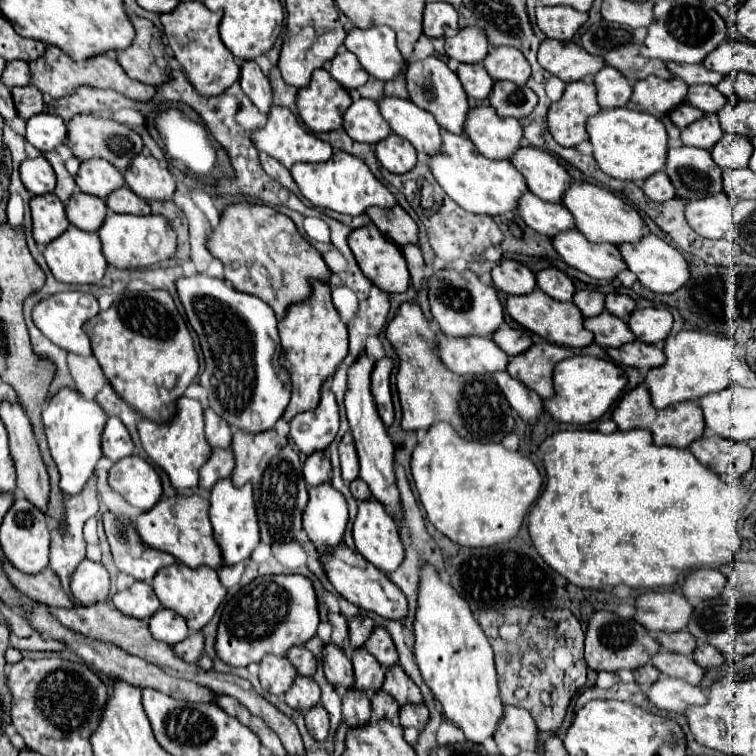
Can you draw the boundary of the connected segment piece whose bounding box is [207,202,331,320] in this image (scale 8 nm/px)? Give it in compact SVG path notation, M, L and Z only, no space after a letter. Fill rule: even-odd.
M249 202L227 204L221 212L219 224L211 230L211 234L207 238L207 250L223 262L223 266L225 266L225 276L223 278L229 280L235 290L245 292L245 294L253 294L253 296L261 298L265 304L269 304L273 308L273 312L277 314L277 320L283 318L285 310L293 302L305 300L305 296L311 292L311 282L309 280L315 278L315 280L321 280L321 282L329 282L329 278L331 278L331 270L327 268L325 260L299 234L293 220L287 218L285 214L281 214L281 212L275 212L273 208L269 208L265 204L249 204Z

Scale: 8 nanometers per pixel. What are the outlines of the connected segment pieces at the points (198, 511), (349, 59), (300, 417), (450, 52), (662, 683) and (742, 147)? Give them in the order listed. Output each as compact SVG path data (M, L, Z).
M197 494L191 496L173 496L163 498L153 506L149 512L143 512L135 518L137 532L141 540L157 550L165 550L189 568L209 566L213 570L221 568L221 550L217 550L217 542L213 542L213 528L209 524L209 500L199 498Z
M349 52L337 54L331 60L331 70L329 72L347 90L363 86L367 82L367 78L369 78L369 74L365 72L365 68L357 62L357 56L349 54Z
M321 388L321 400L315 410L297 414L291 422L291 440L303 454L325 450L339 430L339 408L333 392Z
M467 26L445 40L445 54L465 64L477 64L487 54L487 34L483 28Z
M659 676L659 680L647 688L645 696L655 708L677 714L683 714L689 706L705 702L705 694L697 686L669 676Z
M727 132L713 146L711 156L719 168L747 168L751 152L753 152L753 146L749 138Z

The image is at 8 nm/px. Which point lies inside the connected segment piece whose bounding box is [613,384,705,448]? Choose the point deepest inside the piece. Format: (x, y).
(680, 424)

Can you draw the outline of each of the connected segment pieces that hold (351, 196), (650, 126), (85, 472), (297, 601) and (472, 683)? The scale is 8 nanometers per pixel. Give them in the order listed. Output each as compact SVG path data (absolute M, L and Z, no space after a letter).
M337 152L329 158L329 162L299 162L297 166L291 166L291 176L297 182L301 194L319 208L329 208L339 214L359 216L369 206L379 208L391 208L395 206L393 194L373 176L369 166L359 160L357 156L351 156L347 152Z
M613 108L601 110L599 114L587 120L589 142L593 144L593 158L599 168L617 180L645 180L651 174L663 170L667 160L667 132L659 118L629 110L629 108Z
M61 388L55 396L49 398L47 408L43 410L45 436L51 450L51 456L61 474L61 490L65 494L77 494L93 476L97 460L103 456L101 452L101 432L107 422L103 408L95 400L83 398L73 388Z
M259 576L251 584L243 586L223 608L215 652L217 656L233 666L247 666L251 662L261 662L265 654L285 656L295 644L303 644L315 636L319 624L317 596L309 578L291 576Z
M429 562L421 566L421 586L417 590L417 610L413 620L413 654L423 680L441 704L445 716L465 732L465 738L481 744L491 738L503 716L503 702L497 690L493 648L471 614L469 604L443 582Z

